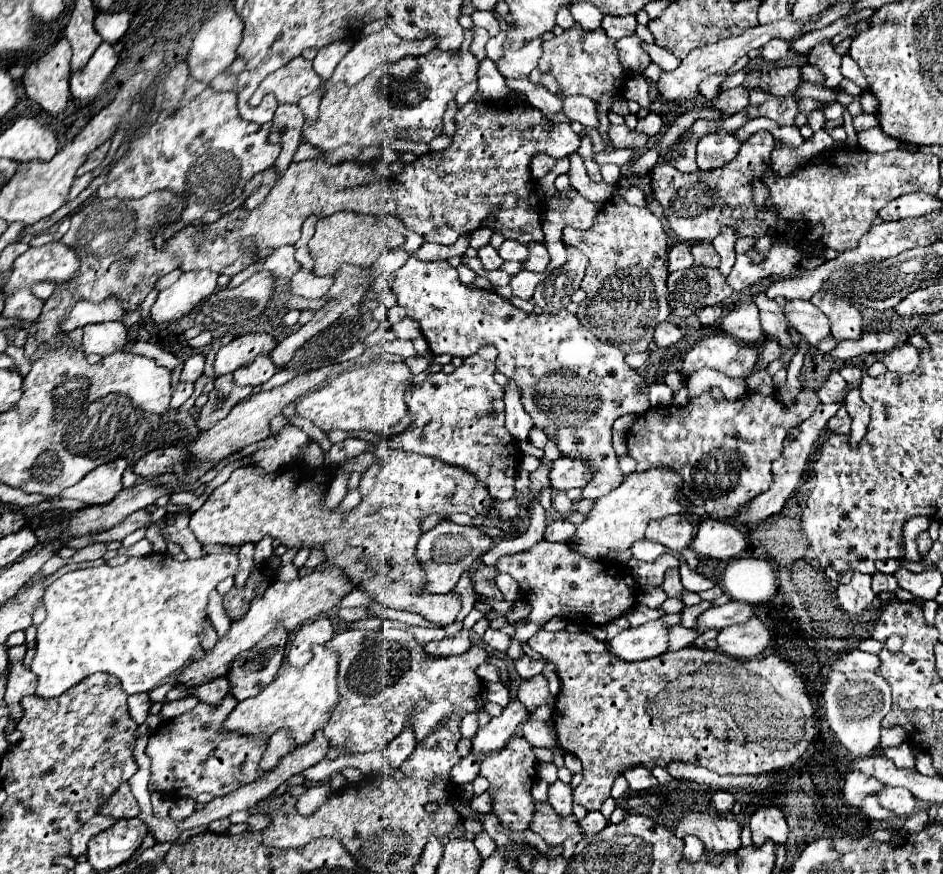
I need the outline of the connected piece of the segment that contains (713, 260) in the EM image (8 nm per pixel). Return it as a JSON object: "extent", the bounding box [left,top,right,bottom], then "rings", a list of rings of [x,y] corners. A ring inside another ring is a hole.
{"extent":[691,242,719,268],"rings":[[[699,242],[691,246],[691,254],[695,258],[697,266],[705,266],[705,268],[719,268],[719,254],[715,252],[711,242]]]}

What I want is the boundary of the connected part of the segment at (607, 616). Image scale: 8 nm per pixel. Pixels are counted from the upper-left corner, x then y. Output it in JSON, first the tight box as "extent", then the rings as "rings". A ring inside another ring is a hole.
{"extent":[499,540,637,662],"rings":[[[547,540],[537,542],[525,552],[501,558],[499,572],[511,574],[521,588],[521,596],[533,606],[529,616],[513,624],[515,634],[511,636],[511,646],[505,652],[511,662],[517,662],[525,654],[523,644],[553,616],[561,616],[571,622],[607,624],[609,620],[623,616],[633,606],[637,592],[637,582],[625,566],[617,566],[615,562],[609,564],[609,560],[603,558],[581,558],[581,554],[567,544]]]}

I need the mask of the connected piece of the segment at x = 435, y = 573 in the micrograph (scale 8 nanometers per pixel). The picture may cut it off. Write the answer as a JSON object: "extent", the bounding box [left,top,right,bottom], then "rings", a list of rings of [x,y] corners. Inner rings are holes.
{"extent":[417,522,493,594],"rings":[[[441,522],[419,538],[417,544],[417,560],[421,562],[427,574],[427,590],[433,594],[447,594],[455,588],[463,572],[471,572],[479,558],[493,546],[493,538],[479,528],[459,526],[453,522]]]}

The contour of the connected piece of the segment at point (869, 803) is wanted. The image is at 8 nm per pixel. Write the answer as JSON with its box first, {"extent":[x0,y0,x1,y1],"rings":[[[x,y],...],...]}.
{"extent":[860,796,893,820],"rings":[[[867,796],[861,803],[860,810],[869,818],[873,820],[891,820],[893,814],[889,814],[889,810],[885,810],[879,802],[877,796]]]}

